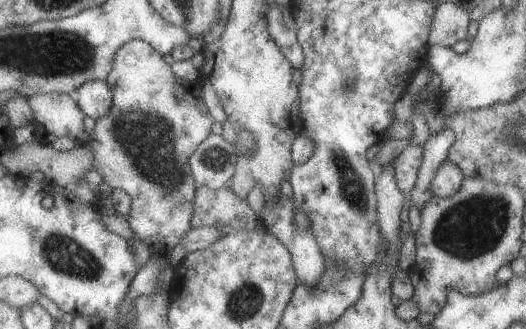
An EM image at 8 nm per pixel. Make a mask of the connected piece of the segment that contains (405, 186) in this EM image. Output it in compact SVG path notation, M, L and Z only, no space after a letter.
M407 146L400 158L394 161L396 170L396 180L400 190L404 192L407 199L410 198L412 191L416 188L416 181L423 162L425 148L422 146Z

